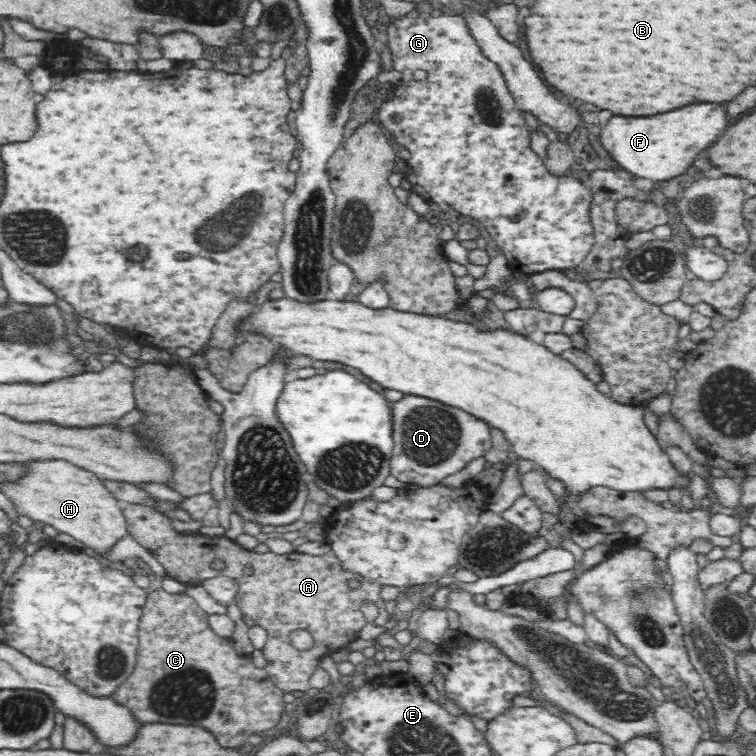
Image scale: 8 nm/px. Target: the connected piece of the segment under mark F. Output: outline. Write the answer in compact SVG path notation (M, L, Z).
M690 104L686 108L664 112L662 116L626 118L612 116L600 130L600 143L620 168L636 175L639 182L668 181L684 174L700 150L708 148L726 128L728 118L722 104Z

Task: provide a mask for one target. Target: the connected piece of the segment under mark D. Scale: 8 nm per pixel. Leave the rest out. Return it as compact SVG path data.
M405 396L404 400L394 402L394 452L392 453L392 476L395 476L400 482L406 484L419 484L421 487L438 484L443 478L446 478L446 476L450 476L451 474L462 470L470 461L474 460L474 458L484 456L484 452L487 452L491 448L490 431L488 430L488 424L462 410L458 410L458 408L442 406L438 404L438 402L430 402L429 399L418 396Z

